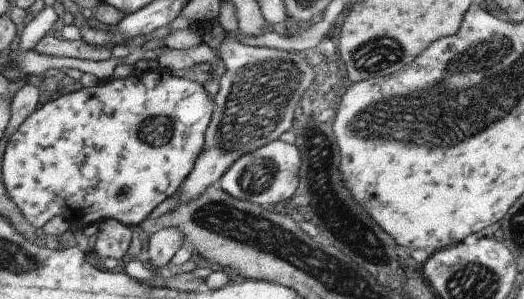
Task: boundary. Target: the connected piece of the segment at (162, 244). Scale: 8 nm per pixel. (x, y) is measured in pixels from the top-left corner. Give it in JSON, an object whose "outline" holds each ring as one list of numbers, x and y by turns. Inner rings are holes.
{"outline":[[164,229,153,235,149,241,149,261,154,269,171,263,174,255,187,246,186,235,182,229]]}

